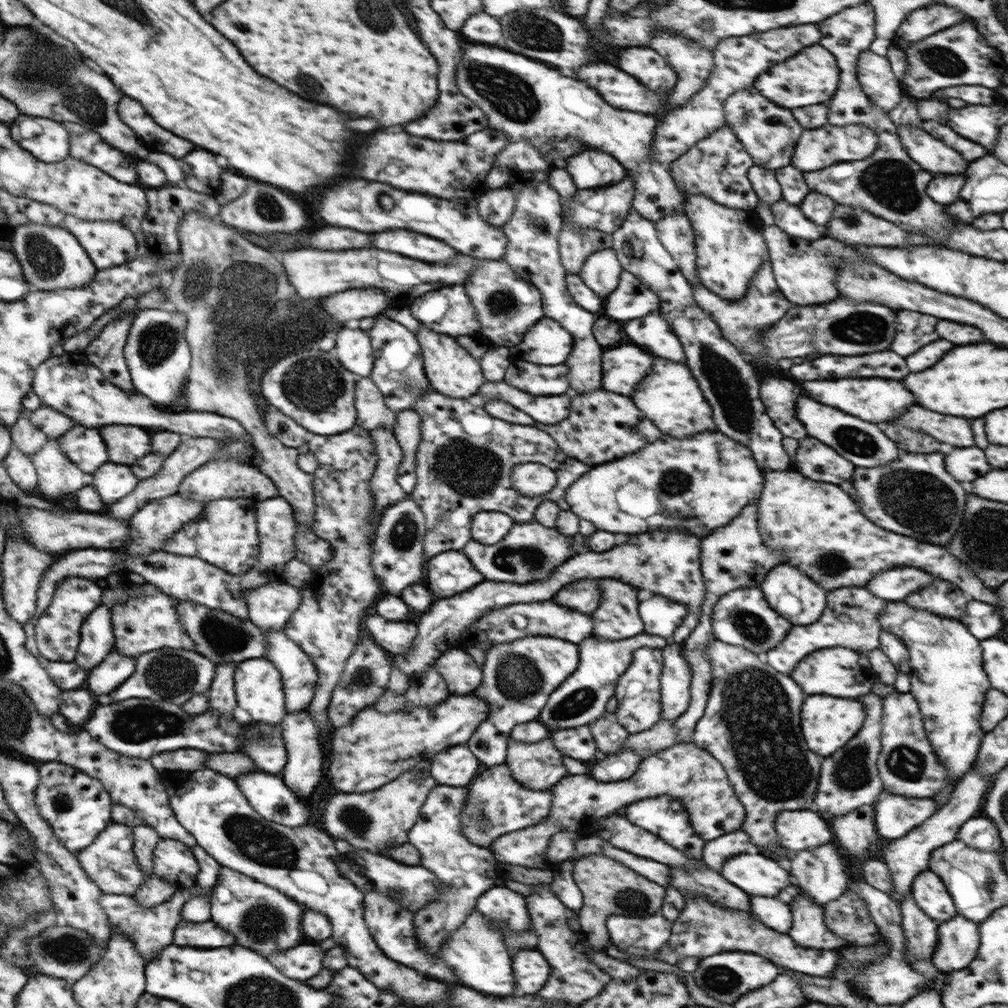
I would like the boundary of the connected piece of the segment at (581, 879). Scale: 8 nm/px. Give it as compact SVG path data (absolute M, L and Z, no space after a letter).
M588 854L574 860L573 880L583 894L583 908L578 911L581 932L585 941L598 951L609 943L606 919L610 915L650 916L654 912L659 913L666 896L662 886L646 880L622 862L602 854Z

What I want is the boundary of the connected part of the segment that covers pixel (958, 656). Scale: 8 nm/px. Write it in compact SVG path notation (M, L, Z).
M888 601L886 608L880 612L878 616L881 629L888 629L906 643L908 653L910 653L910 666L913 676L910 693L914 695L914 699L918 701L920 713L922 713L922 721L924 721L924 729L926 736L932 743L932 750L936 753L936 757L940 759L940 763L944 765L948 771L948 784L944 788L934 794L931 798L936 801L937 806L948 803L948 799L952 797L952 791L956 789L958 781L970 771L973 763L980 750L982 738L984 738L984 729L980 725L980 712L984 704L986 693L992 689L988 675L984 671L982 647L980 641L976 640L971 632L966 630L966 625L952 618L944 618L938 614L926 610L917 610L904 604L904 601Z

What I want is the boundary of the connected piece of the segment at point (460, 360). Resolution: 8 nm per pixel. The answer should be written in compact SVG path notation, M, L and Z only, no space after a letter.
M420 323L420 329L416 332L415 337L423 352L423 366L426 377L436 393L444 394L451 398L469 400L472 396L476 395L476 392L482 387L482 384L485 384L486 381L479 360L473 358L462 345L458 344L455 337L432 331L428 327L424 327L422 323Z

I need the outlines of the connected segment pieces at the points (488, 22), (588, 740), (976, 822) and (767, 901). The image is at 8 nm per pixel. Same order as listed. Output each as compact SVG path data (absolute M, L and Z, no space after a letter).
M480 12L472 18L468 18L460 32L462 32L464 40L468 40L468 42L506 48L500 22L496 18L492 18L490 14L486 14L486 12Z
M580 726L580 728L566 728L566 730L558 729L558 732L552 734L552 740L562 754L572 756L576 760L590 760L598 750L592 736L588 726Z
M974 816L960 827L955 840L962 840L967 846L983 852L996 852L1002 846L999 834L997 825L988 817Z
M749 895L751 912L754 912L768 928L778 932L788 932L793 915L786 897Z

